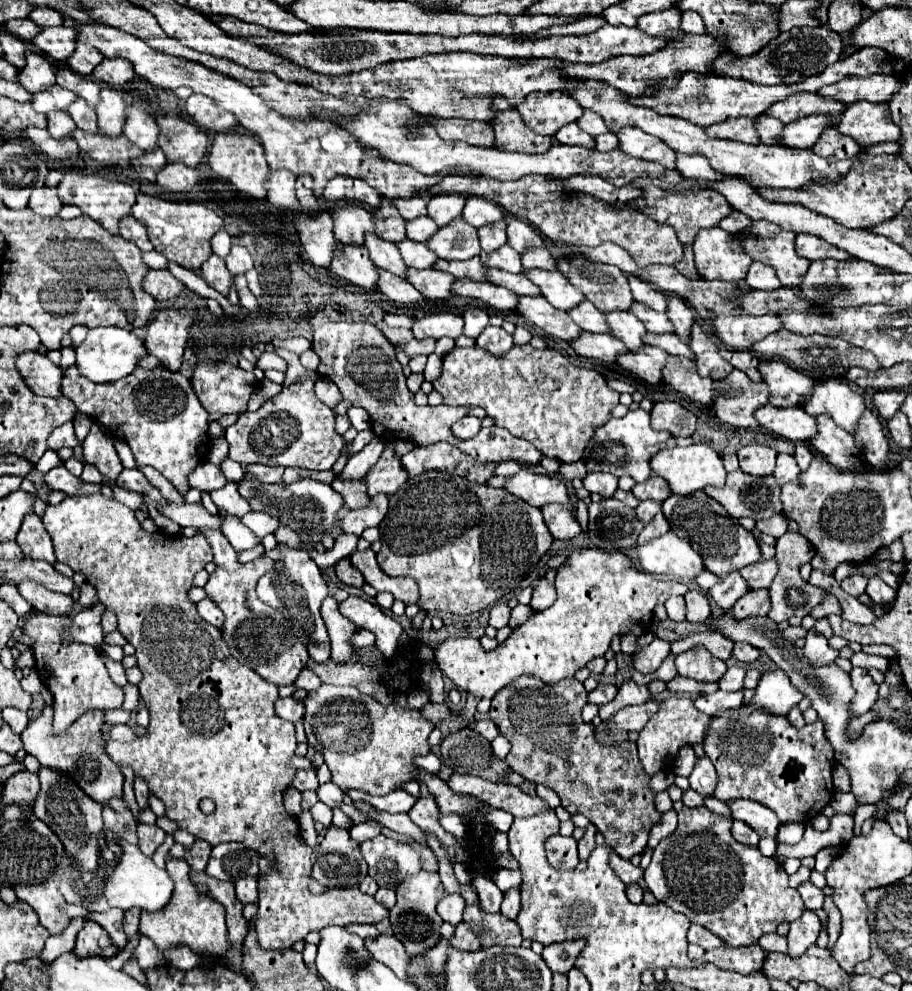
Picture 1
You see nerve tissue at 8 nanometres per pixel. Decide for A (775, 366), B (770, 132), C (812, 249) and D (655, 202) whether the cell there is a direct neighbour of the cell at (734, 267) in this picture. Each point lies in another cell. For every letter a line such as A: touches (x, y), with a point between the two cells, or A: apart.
A: apart
B: apart
C: apart
D: touches (701, 229)

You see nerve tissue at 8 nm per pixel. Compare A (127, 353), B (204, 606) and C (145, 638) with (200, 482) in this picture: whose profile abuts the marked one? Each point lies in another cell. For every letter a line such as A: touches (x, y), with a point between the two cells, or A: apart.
A: apart
B: apart
C: apart

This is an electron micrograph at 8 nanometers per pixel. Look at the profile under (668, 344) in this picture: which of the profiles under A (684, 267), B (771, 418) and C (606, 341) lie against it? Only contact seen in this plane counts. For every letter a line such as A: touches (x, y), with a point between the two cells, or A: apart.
A: apart
B: apart
C: apart

